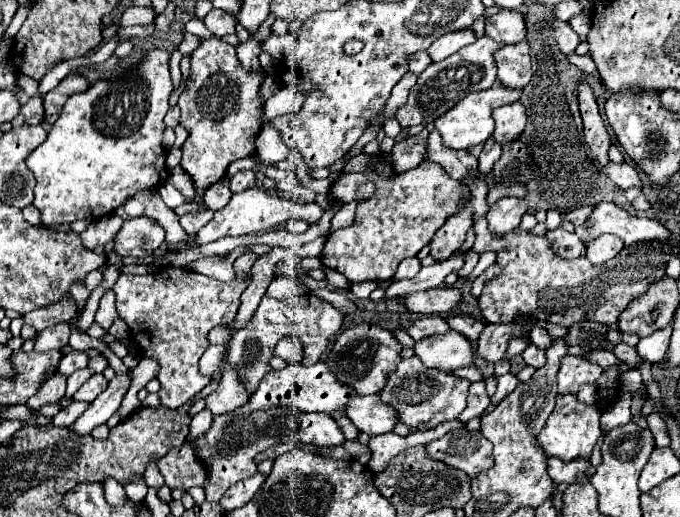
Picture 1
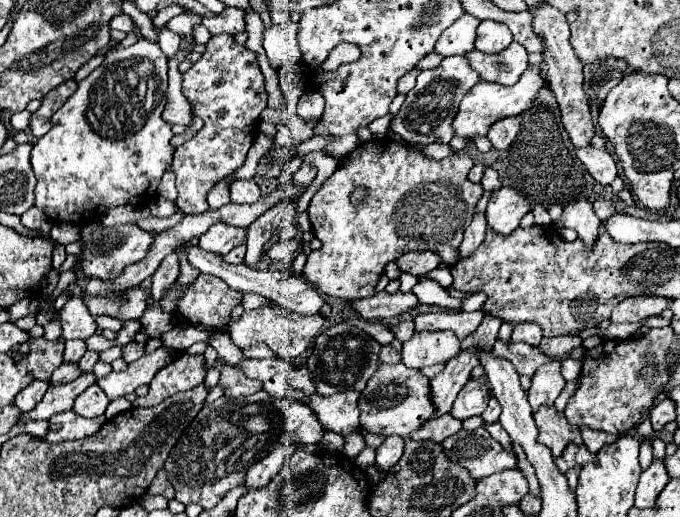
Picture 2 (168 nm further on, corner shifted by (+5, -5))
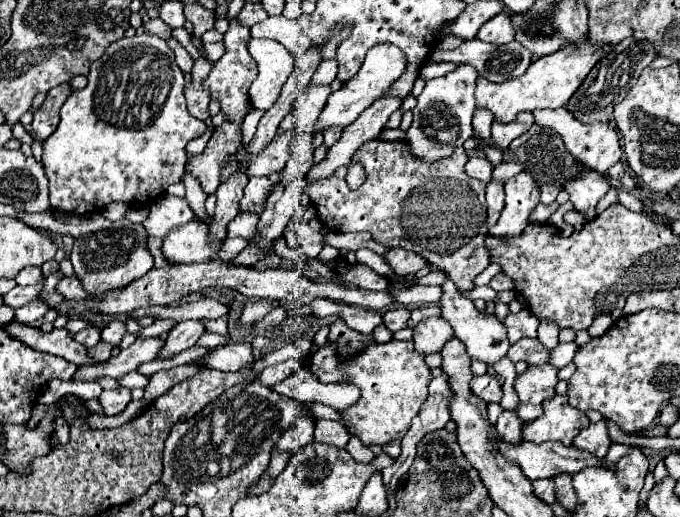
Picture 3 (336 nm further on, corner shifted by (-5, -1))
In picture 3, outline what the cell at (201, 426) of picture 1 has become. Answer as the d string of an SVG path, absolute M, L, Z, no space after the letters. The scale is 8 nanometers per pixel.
M289 343L279 350L270 352L263 356L261 360L254 364L252 372L259 373L270 365L280 363L291 358L298 359L299 355L300 351L297 346L294 343Z

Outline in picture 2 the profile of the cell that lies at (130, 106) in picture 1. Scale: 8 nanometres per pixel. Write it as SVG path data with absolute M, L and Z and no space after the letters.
M138 39L130 47L106 49L102 65L78 83L78 91L52 115L52 129L32 147L32 167L38 179L36 207L54 223L68 221L82 225L120 205L148 206L150 199L156 199L156 189L174 153L170 145L174 137L172 123L162 119L166 101L168 57L156 43Z

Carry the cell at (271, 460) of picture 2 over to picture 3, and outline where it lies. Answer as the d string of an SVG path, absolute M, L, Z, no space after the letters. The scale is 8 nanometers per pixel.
M300 413L296 423L276 443L276 451L284 451L284 453L294 455L296 451L300 451L302 447L306 447L308 443L314 441L312 431L314 431L314 423L306 415Z

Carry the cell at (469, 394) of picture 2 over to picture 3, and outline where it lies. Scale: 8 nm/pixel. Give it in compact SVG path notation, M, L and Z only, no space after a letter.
M486 373L482 377L472 377L470 387L472 393L486 403L500 403L502 399L502 385L492 373Z

